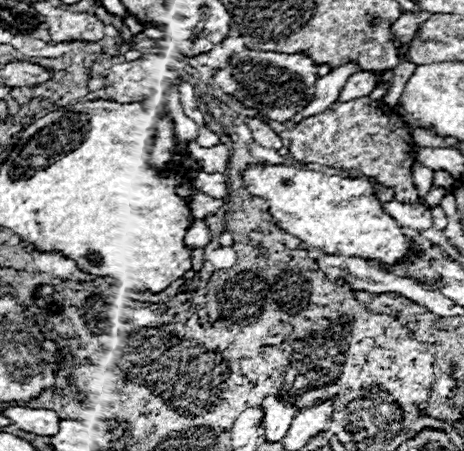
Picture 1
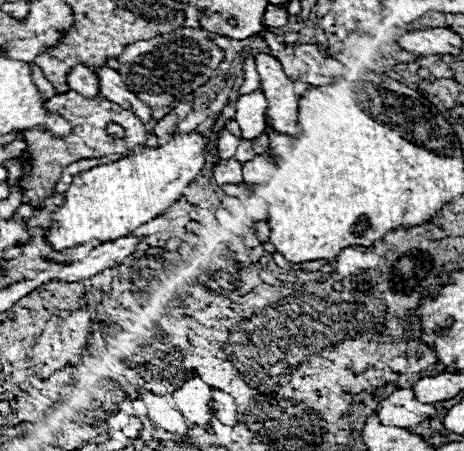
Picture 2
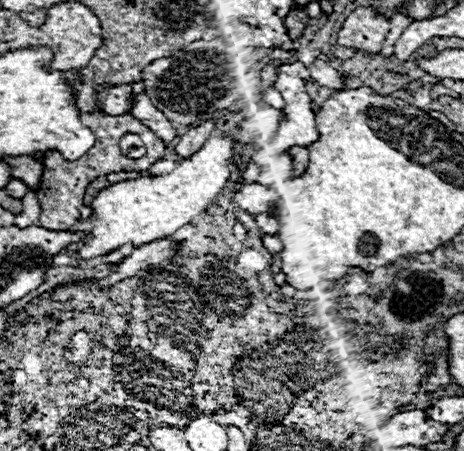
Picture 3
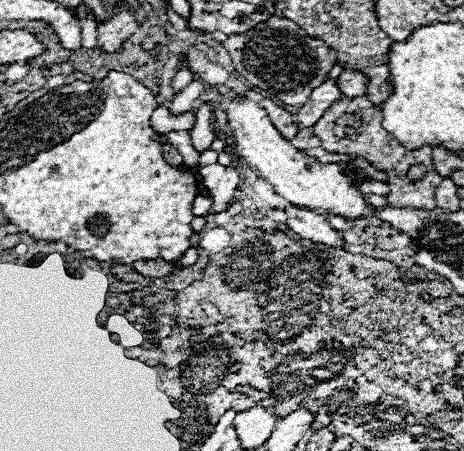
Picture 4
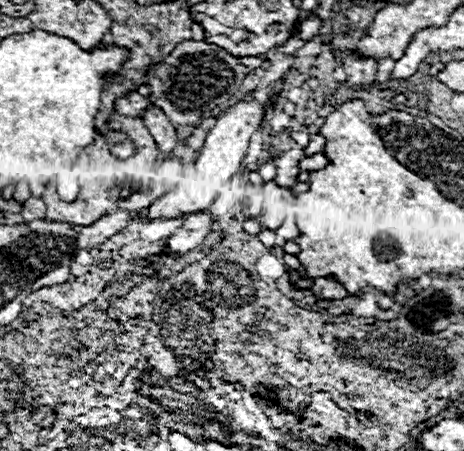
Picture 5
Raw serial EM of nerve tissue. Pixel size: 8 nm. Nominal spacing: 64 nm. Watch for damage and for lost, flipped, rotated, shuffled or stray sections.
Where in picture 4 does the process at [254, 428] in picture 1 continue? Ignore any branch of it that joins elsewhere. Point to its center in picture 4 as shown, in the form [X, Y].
[223, 431]

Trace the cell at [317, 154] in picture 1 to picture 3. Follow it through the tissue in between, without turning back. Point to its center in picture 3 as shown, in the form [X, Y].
[62, 196]

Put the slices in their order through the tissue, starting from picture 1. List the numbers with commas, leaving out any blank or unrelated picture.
1, 2, 3, 4, 5

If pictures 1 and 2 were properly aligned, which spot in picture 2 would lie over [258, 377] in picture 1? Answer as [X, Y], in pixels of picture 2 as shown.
[200, 349]

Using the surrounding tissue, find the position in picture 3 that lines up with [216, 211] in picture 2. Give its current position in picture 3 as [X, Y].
[232, 225]

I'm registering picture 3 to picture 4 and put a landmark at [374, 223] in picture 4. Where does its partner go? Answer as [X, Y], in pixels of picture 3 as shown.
[101, 243]

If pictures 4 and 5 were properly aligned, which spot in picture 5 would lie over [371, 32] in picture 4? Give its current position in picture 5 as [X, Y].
[103, 47]

